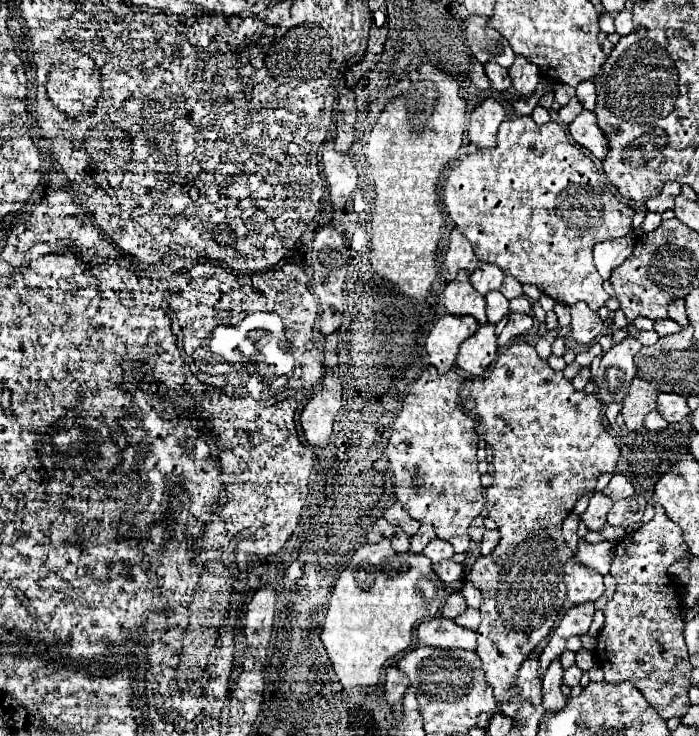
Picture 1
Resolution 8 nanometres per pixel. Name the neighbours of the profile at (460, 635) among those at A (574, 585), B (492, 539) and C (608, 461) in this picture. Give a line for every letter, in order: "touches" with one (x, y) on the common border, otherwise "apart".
A: apart
B: apart
C: touches (476, 641)

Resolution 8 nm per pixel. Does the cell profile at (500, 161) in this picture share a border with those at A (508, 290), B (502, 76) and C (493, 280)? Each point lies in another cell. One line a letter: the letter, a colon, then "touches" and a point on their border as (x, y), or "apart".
A: touches (515, 278)
B: apart
C: touches (495, 265)

